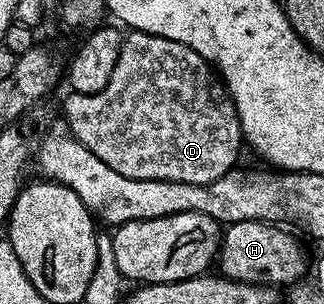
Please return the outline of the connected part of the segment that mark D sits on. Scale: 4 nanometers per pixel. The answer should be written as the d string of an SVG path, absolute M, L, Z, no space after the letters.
M134 30L128 31L123 37L121 54L117 58L117 66L113 66L113 74L109 74L109 82L105 90L94 92L93 94L81 94L80 92L71 92L68 100L63 104L65 123L75 135L105 166L117 170L117 174L125 174L125 178L134 180L168 180L169 182L183 182L185 184L208 184L217 178L221 178L226 172L232 171L236 167L235 159L239 156L239 147L244 147L245 141L243 131L239 125L239 115L235 109L235 103L231 101L231 96L220 77L216 75L210 64L202 60L196 52L189 50L181 42L173 42L169 38L161 38L153 34L145 34Z

